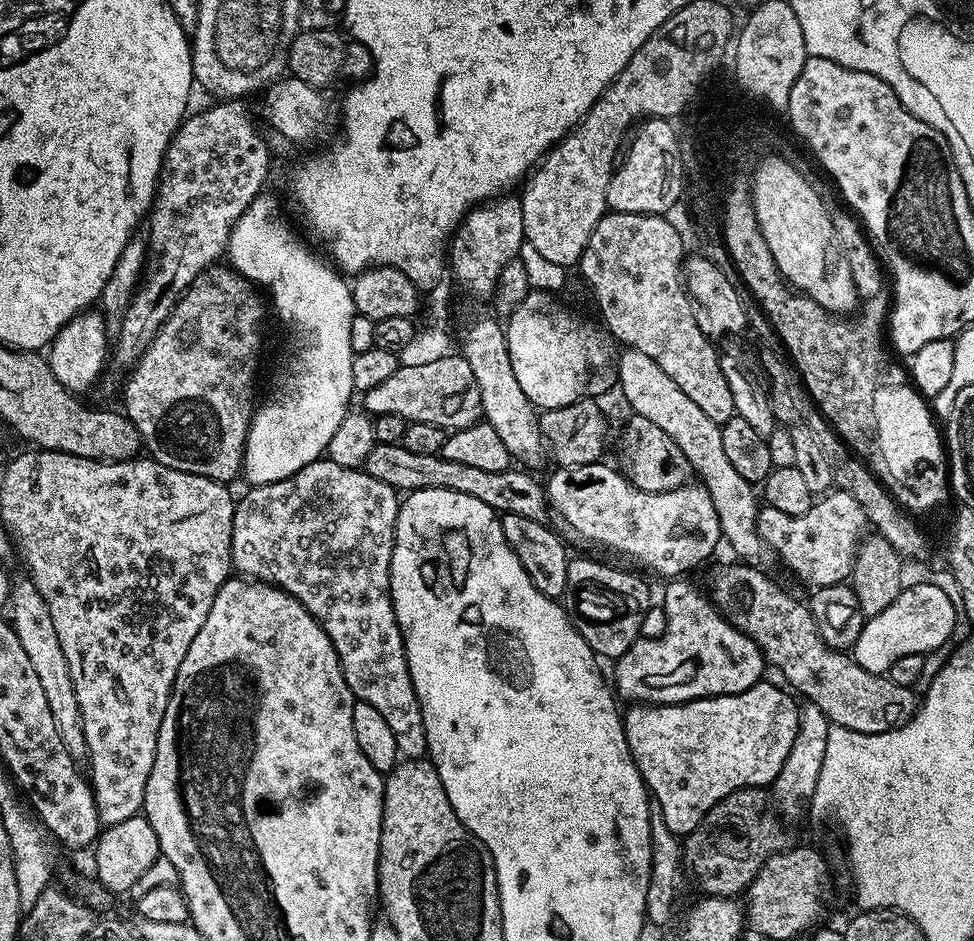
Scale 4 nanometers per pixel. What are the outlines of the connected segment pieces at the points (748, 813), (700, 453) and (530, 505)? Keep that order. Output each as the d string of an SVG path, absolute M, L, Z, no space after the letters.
M739 788L719 800L704 815L703 822L688 833L682 844L683 863L700 883L701 893L739 897L762 870L766 858L784 851L789 843L783 826L781 817L770 807L770 796L764 788Z
M625 347L618 356L618 391L624 395L626 403L632 407L631 411L637 416L655 422L674 442L678 442L682 454L690 462L693 473L699 483L710 494L714 502L714 510L718 510L721 537L737 552L741 561L753 566L759 565L759 560L770 556L770 549L758 534L756 529L756 513L758 503L757 489L726 459L726 449L722 447L721 425L716 424L700 409L696 403L686 398L682 390L674 383L674 378L654 362L654 358L646 358L638 350Z
M376 443L366 458L363 471L369 472L378 482L386 482L386 486L407 494L441 488L442 490L458 490L458 494L470 494L470 498L478 498L478 502L486 502L497 514L522 514L522 518L534 518L534 522L548 524L550 505L545 485L535 480L528 470L481 470L474 466L462 466L462 462L450 462L443 454L414 454L404 448L403 443Z

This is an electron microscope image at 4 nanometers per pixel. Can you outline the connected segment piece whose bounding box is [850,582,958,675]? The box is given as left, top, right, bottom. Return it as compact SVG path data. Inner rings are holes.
M930 582L907 585L886 610L865 621L850 654L864 670L885 675L899 658L909 654L924 656L944 645L956 628L956 616L958 620L957 605L942 587Z

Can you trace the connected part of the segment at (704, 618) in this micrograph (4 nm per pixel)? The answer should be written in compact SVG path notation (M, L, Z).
M672 578L667 581L668 584L664 588L664 601L662 607L666 614L666 630L657 638L657 640L639 639L634 642L634 646L630 646L630 650L626 650L626 654L622 654L619 660L615 661L616 668L616 684L614 680L614 692L621 701L635 702L638 704L685 704L687 700L704 700L708 696L733 696L739 692L750 690L750 686L761 683L760 676L766 669L766 661L764 655L760 653L760 647L752 641L749 636L742 634L742 630L738 630L732 624L728 623L720 614L719 608L712 603L707 595L704 596L688 581L688 578Z

